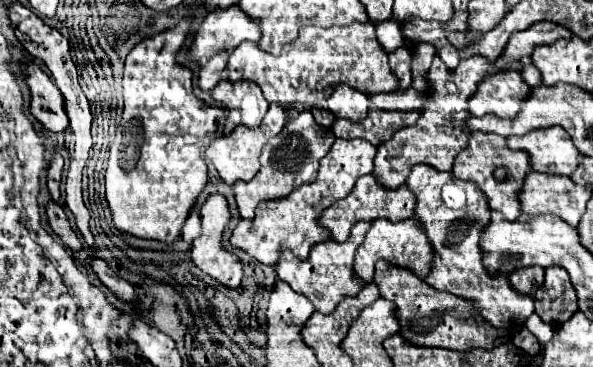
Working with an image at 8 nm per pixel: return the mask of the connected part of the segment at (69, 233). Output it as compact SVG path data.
M49 202L49 204L45 206L45 210L47 210L47 220L49 220L51 230L63 240L63 244L65 244L67 248L71 248L73 252L81 250L81 242L79 242L77 234L71 230L69 220L67 220L63 208L61 208L57 202Z

